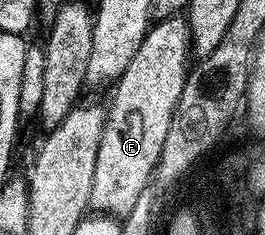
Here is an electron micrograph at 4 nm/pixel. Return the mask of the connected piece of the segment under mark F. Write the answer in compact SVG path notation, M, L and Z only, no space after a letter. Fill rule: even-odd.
M186 16L158 18L145 39L141 39L137 55L133 55L129 67L125 67L113 86L111 109L109 105L105 113L91 192L90 208L96 214L124 219L136 206L141 191L152 184L161 147L165 147L165 135L169 123L173 123L173 111L177 99L181 99L192 61Z

